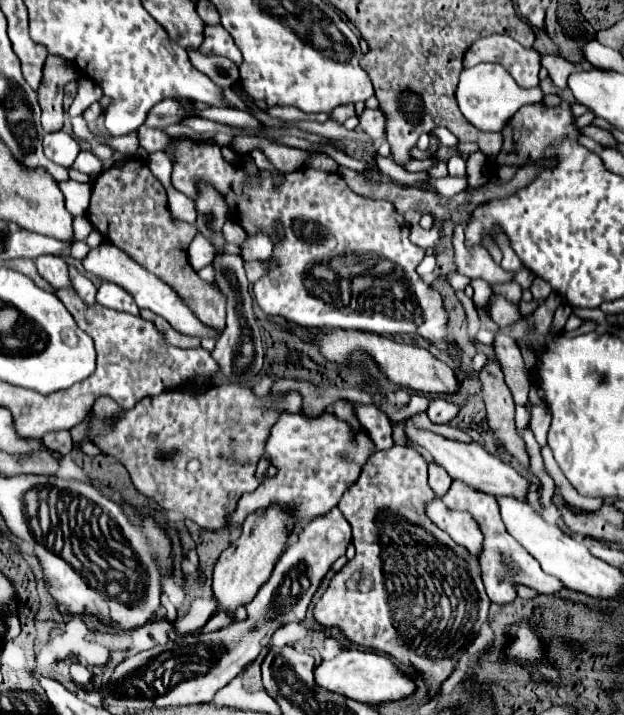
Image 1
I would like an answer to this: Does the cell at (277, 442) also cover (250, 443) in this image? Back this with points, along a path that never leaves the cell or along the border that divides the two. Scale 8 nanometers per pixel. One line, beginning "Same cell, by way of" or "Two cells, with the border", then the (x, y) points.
Two cells, with the border (256, 471), (257, 462), (264, 456), (264, 445), (266, 444), (268, 438), (270, 425), (272, 425), (272, 423), (275, 423), (278, 420), (279, 415)

